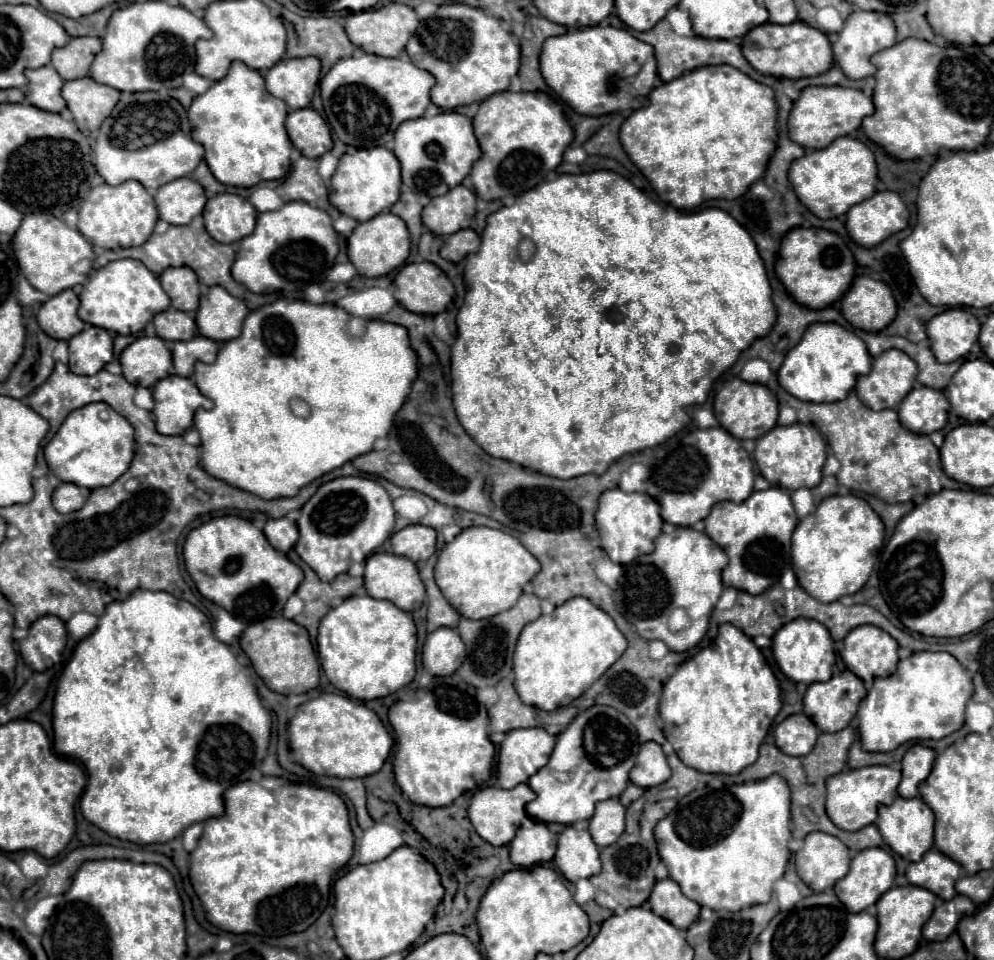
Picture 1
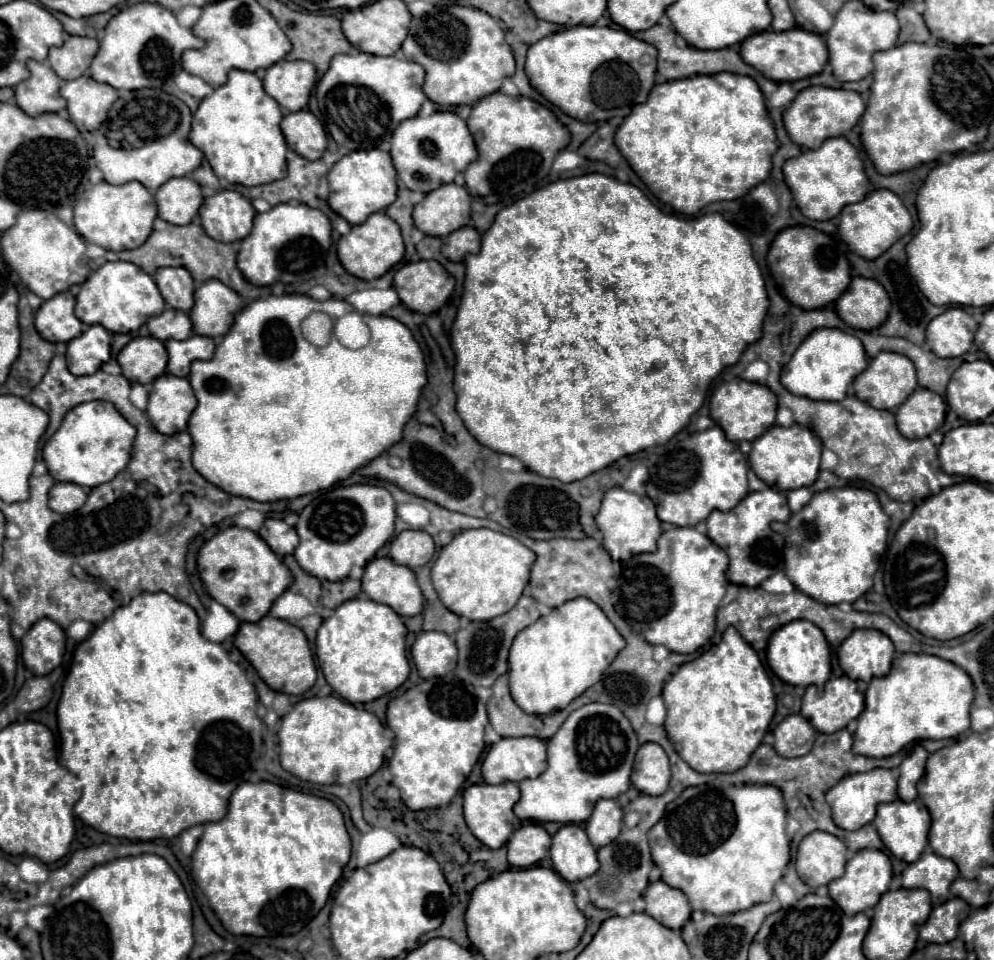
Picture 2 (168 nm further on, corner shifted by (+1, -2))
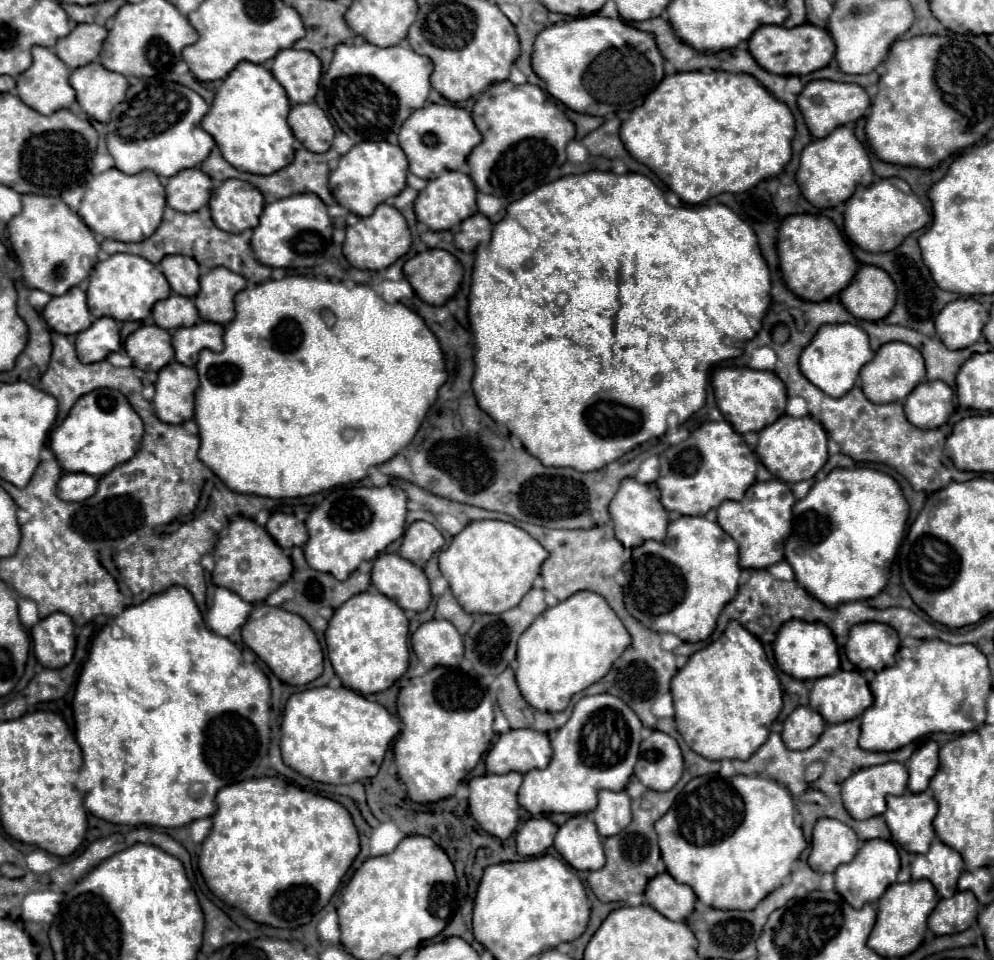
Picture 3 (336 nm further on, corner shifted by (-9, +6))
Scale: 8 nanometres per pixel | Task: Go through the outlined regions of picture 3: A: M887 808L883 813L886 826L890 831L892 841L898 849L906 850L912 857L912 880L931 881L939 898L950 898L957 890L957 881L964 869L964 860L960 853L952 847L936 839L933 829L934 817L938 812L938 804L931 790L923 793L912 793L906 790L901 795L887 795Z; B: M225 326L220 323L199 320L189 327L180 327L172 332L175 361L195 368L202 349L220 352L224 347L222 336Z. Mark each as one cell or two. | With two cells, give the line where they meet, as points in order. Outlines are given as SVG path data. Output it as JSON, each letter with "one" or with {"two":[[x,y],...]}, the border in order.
{"A":{"two":[[935,838],[928,846],[926,852],[916,853],[913,856]]},"B":"one"}

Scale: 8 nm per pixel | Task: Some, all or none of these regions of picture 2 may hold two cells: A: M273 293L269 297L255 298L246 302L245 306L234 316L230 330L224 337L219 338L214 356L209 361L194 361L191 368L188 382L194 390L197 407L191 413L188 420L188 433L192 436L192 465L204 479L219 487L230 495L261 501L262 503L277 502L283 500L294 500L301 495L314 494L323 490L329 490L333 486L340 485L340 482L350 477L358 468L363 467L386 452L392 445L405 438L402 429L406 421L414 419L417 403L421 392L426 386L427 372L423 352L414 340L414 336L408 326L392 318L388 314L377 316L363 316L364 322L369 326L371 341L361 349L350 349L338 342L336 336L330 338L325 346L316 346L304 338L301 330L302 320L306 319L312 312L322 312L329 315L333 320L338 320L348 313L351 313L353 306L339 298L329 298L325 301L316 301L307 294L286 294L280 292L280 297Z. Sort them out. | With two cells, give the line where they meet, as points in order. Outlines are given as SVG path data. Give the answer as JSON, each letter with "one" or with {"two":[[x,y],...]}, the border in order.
{"A":"one"}

